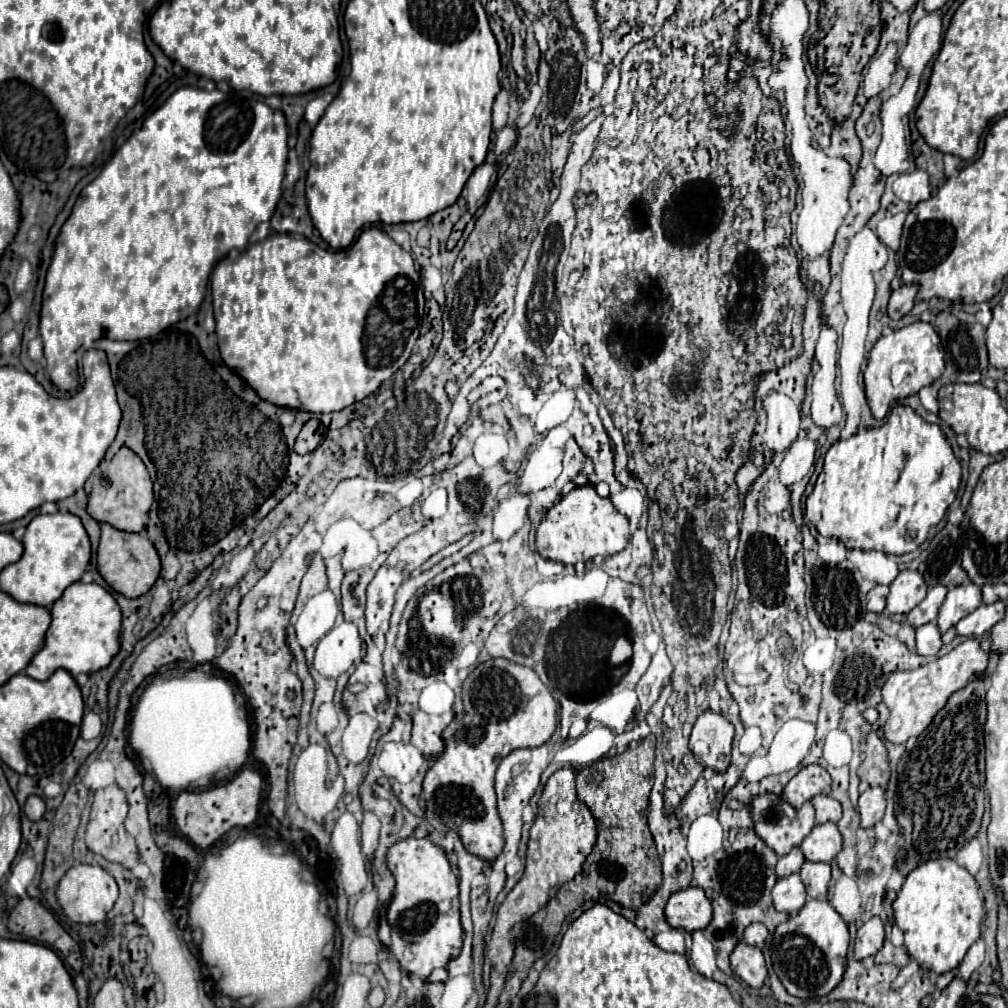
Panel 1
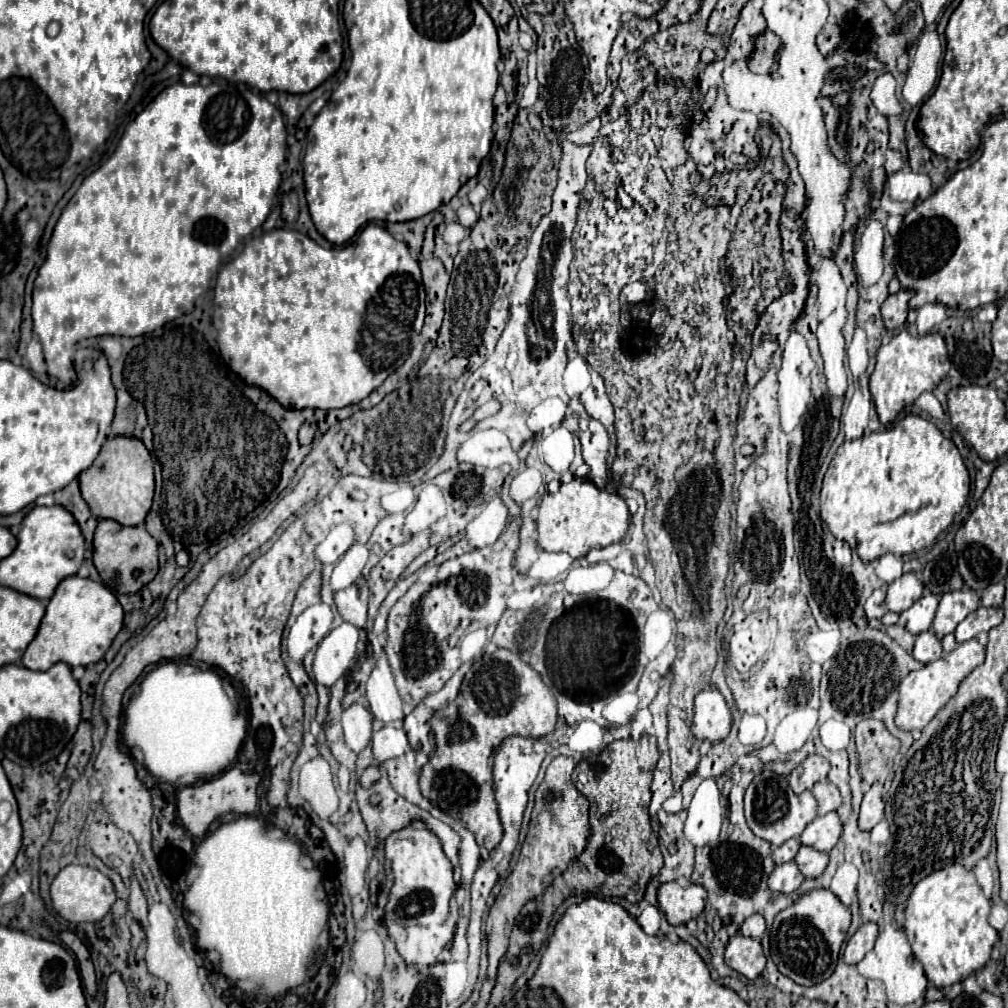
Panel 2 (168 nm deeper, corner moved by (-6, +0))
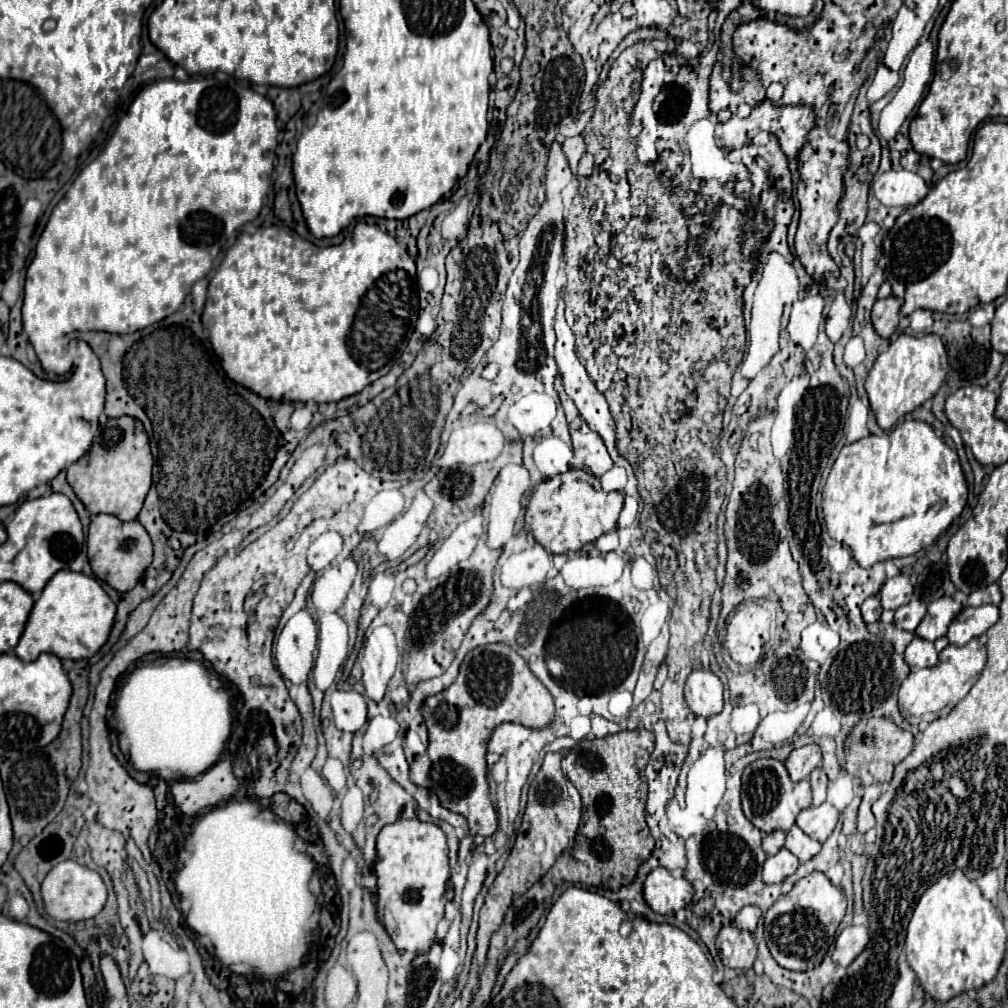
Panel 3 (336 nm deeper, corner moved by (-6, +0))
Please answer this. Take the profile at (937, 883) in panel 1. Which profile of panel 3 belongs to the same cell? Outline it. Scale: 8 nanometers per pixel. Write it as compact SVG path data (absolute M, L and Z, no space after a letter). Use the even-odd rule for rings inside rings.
M955 869L937 879L919 899L907 927L905 953L921 987L943 1003L955 995L989 983L1003 961L1007 929L991 901L983 899L979 885Z

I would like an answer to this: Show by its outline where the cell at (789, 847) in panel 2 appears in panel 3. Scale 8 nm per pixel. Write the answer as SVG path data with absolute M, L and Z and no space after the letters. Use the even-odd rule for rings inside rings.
M773 831L771 835L765 835L765 839L763 839L763 851L767 855L775 855L783 847L785 847L785 833L783 831Z

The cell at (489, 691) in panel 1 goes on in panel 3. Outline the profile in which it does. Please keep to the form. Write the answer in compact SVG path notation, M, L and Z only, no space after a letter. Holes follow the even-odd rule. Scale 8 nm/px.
M493 643L493 645L481 645L467 653L467 657L461 663L459 677L455 683L445 689L443 693L437 693L433 697L427 697L421 713L425 717L427 729L429 729L429 747L427 753L421 757L415 757L411 763L411 781L415 785L421 785L425 789L431 789L441 805L449 811L455 811L463 815L469 823L469 831L473 835L491 837L497 831L497 813L489 795L489 781L487 781L487 743L491 739L491 731L499 727L501 723L517 723L529 729L543 729L553 721L555 705L553 697L547 691L547 687L531 673L525 659L517 655L509 645L505 643Z

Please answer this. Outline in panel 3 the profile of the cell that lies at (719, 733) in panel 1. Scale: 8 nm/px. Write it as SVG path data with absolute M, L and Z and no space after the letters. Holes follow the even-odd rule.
M693 669L685 683L685 701L695 717L715 717L723 711L723 685L707 669Z

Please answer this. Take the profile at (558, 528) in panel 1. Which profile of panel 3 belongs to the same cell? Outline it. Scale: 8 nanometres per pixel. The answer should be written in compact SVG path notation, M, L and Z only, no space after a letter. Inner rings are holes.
M569 469L567 473L555 475L553 479L541 481L535 485L535 491L531 495L531 501L527 505L525 523L531 527L531 533L539 545L543 545L549 553L575 553L581 551L587 543L597 541L603 533L609 533L617 527L619 513L623 509L623 493L619 491L603 491L597 477L593 477L589 471L583 469Z

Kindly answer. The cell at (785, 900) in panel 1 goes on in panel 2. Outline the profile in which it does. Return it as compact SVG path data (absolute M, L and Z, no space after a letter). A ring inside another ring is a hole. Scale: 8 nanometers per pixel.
M791 861L791 863L781 863L781 865L775 865L775 869L771 871L769 875L769 881L767 885L773 889L773 891L779 891L779 893L793 893L801 883L803 883L803 875L801 871L797 869L797 865Z

